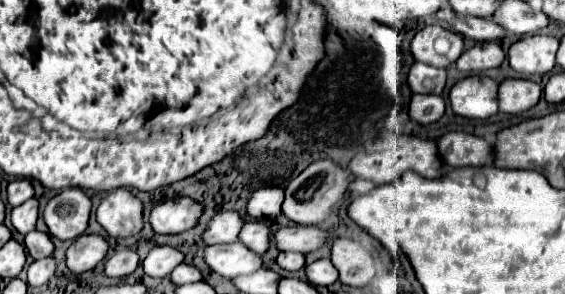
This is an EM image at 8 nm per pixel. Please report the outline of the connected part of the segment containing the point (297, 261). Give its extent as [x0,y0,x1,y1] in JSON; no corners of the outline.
[278,252,306,270]

